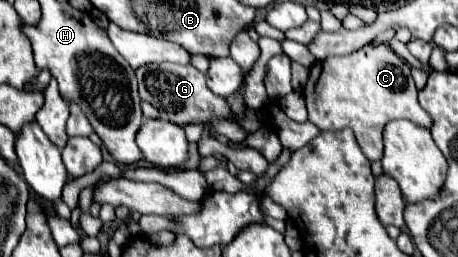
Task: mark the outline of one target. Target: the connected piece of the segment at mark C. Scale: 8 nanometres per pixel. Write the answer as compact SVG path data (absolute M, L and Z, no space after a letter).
M364 45L344 55L314 61L304 87L308 119L322 131L340 131L350 127L370 161L382 159L383 131L392 119L408 119L430 129L432 119L418 103L418 89L410 75L410 65L400 59L388 45Z

